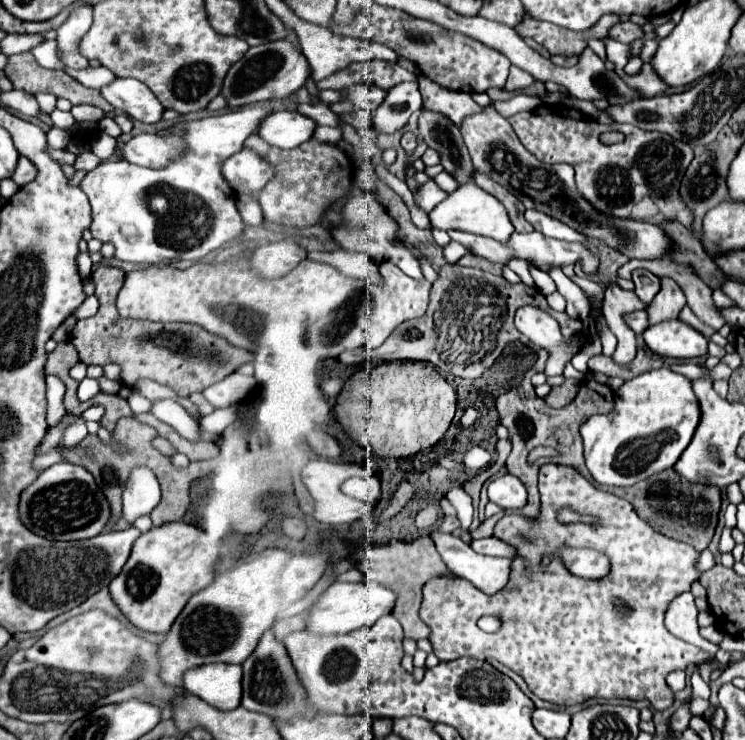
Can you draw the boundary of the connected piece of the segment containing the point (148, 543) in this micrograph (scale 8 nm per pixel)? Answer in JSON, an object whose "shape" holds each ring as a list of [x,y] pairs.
{"shape":[[[173,521],[173,523],[165,523],[161,527],[153,527],[151,531],[143,533],[129,555],[129,561],[123,565],[121,573],[109,583],[109,593],[111,599],[115,601],[115,605],[121,609],[121,613],[127,617],[127,621],[131,625],[135,625],[141,631],[147,633],[167,633],[173,625],[173,621],[177,619],[177,615],[183,611],[183,605],[201,589],[205,589],[205,585],[211,583],[213,579],[213,569],[215,563],[219,559],[219,555],[223,553],[223,545],[221,543],[211,543],[211,539],[207,537],[205,531],[183,523],[183,521]]]}

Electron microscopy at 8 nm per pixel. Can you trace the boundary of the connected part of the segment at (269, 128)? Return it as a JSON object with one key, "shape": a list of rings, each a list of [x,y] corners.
{"shape":[[[273,111],[261,121],[257,133],[265,143],[279,149],[293,149],[313,137],[315,121],[297,111]]]}

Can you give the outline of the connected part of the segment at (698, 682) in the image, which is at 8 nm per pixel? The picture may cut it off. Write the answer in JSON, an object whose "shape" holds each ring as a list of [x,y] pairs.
{"shape":[[[695,667],[693,675],[691,675],[691,685],[693,685],[693,697],[701,697],[701,699],[709,699],[711,697],[709,685],[699,675],[699,667]]]}

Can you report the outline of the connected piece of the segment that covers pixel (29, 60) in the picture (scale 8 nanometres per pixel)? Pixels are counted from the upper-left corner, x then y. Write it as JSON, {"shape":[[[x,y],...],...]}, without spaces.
{"shape":[[[31,53],[11,55],[5,65],[5,75],[15,89],[27,93],[51,93],[55,97],[65,97],[71,103],[87,103],[103,109],[105,113],[115,111],[97,89],[87,89],[79,81],[73,81],[65,71],[51,71],[41,67]]]}

